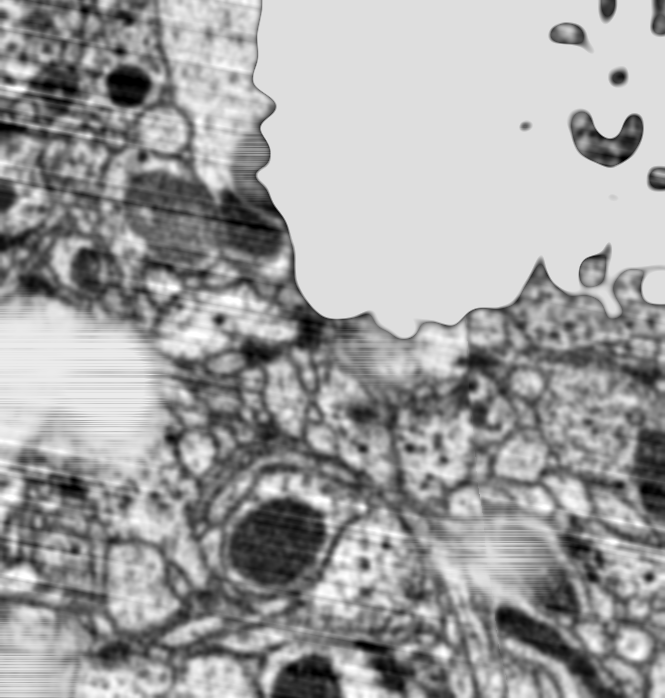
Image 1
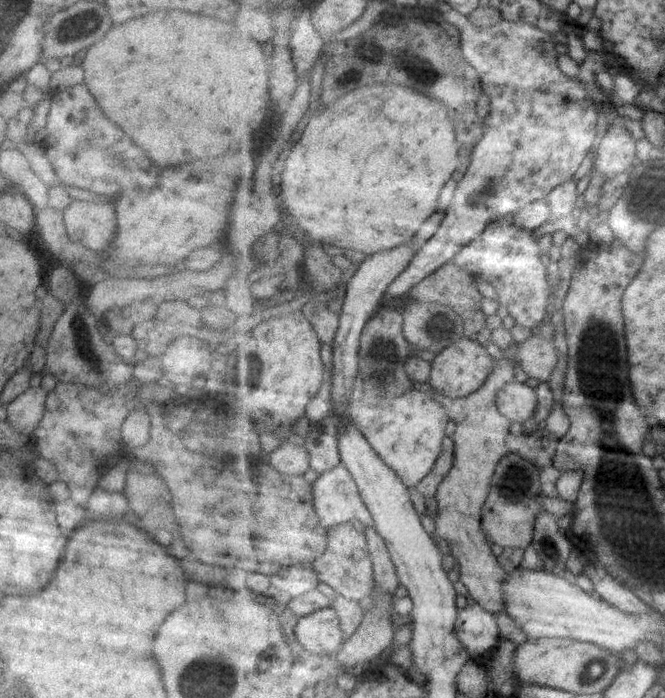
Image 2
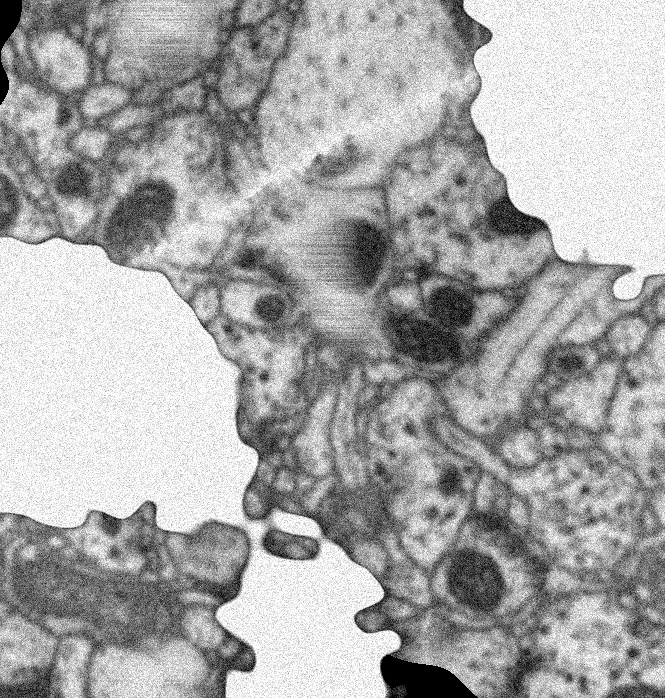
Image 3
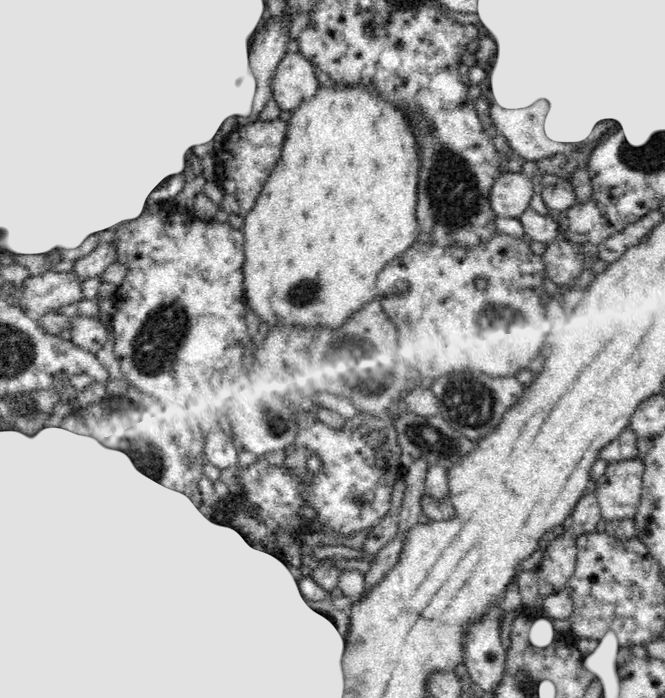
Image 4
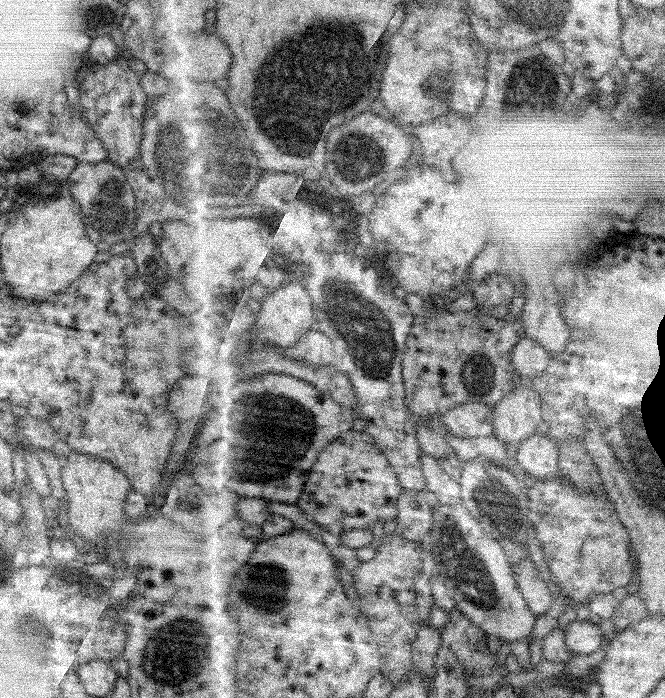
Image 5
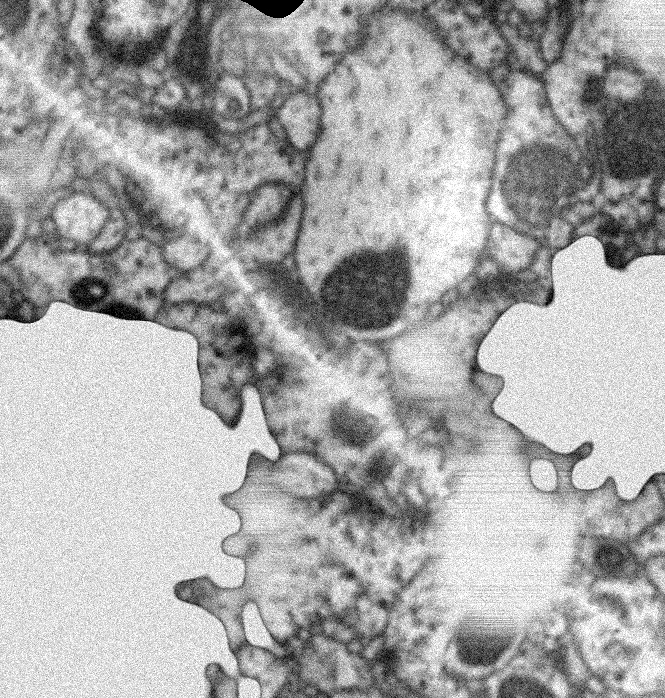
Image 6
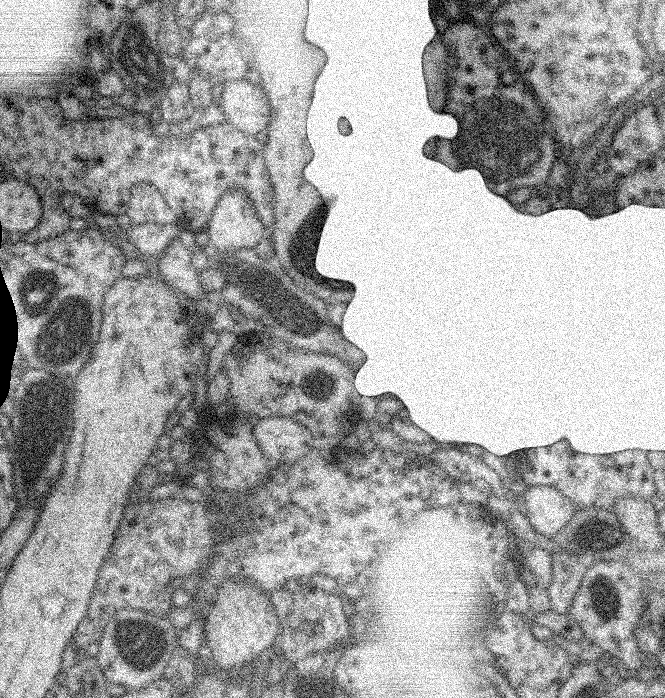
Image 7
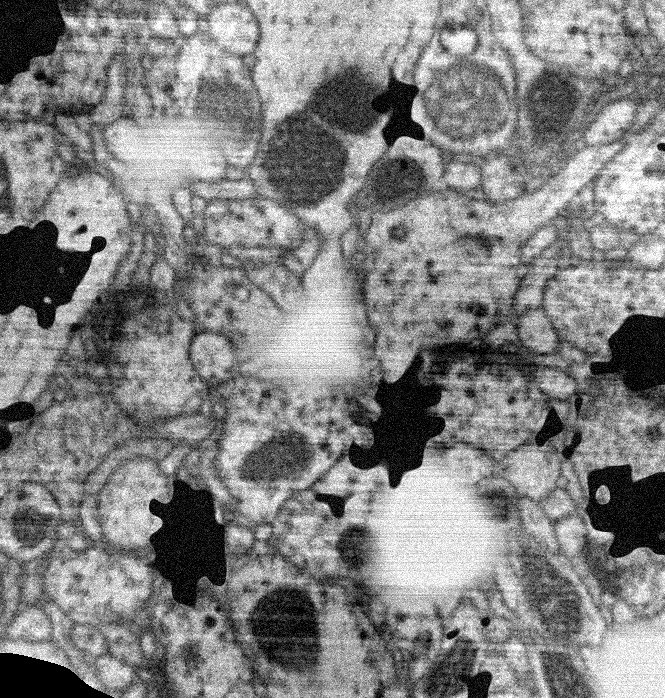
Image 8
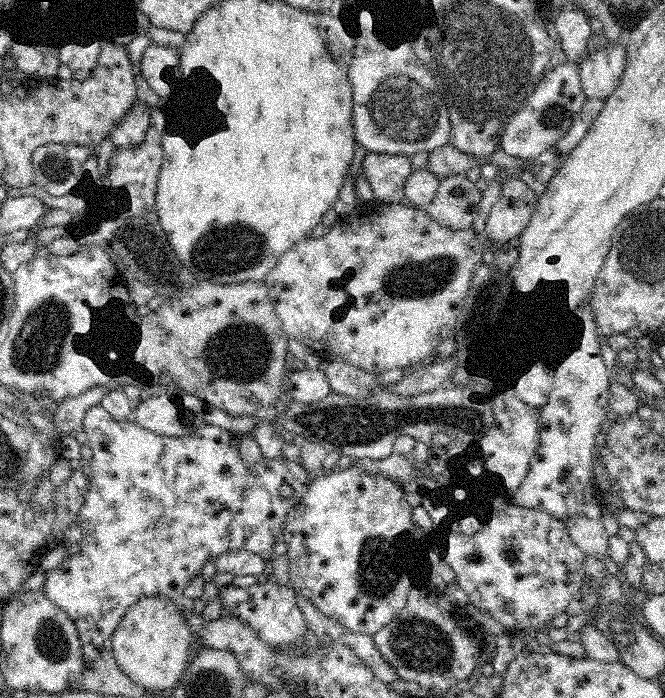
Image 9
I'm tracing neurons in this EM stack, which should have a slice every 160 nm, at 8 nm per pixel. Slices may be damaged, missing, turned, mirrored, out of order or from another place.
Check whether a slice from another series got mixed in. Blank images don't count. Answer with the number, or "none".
2

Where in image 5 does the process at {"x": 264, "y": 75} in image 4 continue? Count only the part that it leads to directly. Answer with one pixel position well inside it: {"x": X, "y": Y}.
{"x": 180, "y": 238}

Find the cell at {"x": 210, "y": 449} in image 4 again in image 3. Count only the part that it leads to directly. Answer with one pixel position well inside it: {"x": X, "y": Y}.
{"x": 205, "y": 307}

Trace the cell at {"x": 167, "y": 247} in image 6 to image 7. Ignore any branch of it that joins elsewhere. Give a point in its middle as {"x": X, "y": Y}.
{"x": 153, "y": 239}

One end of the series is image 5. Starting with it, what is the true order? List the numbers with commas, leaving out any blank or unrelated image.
5, 1, 8, 7, 6, 9, 3, 4

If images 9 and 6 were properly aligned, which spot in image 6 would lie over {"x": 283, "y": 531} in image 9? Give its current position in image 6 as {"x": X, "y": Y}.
{"x": 387, "y": 603}

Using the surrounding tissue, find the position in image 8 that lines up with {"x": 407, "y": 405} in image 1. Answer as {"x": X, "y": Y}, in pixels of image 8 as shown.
{"x": 438, "y": 348}

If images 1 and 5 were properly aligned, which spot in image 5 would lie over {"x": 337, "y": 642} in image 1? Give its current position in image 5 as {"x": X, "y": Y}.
{"x": 297, "y": 547}

